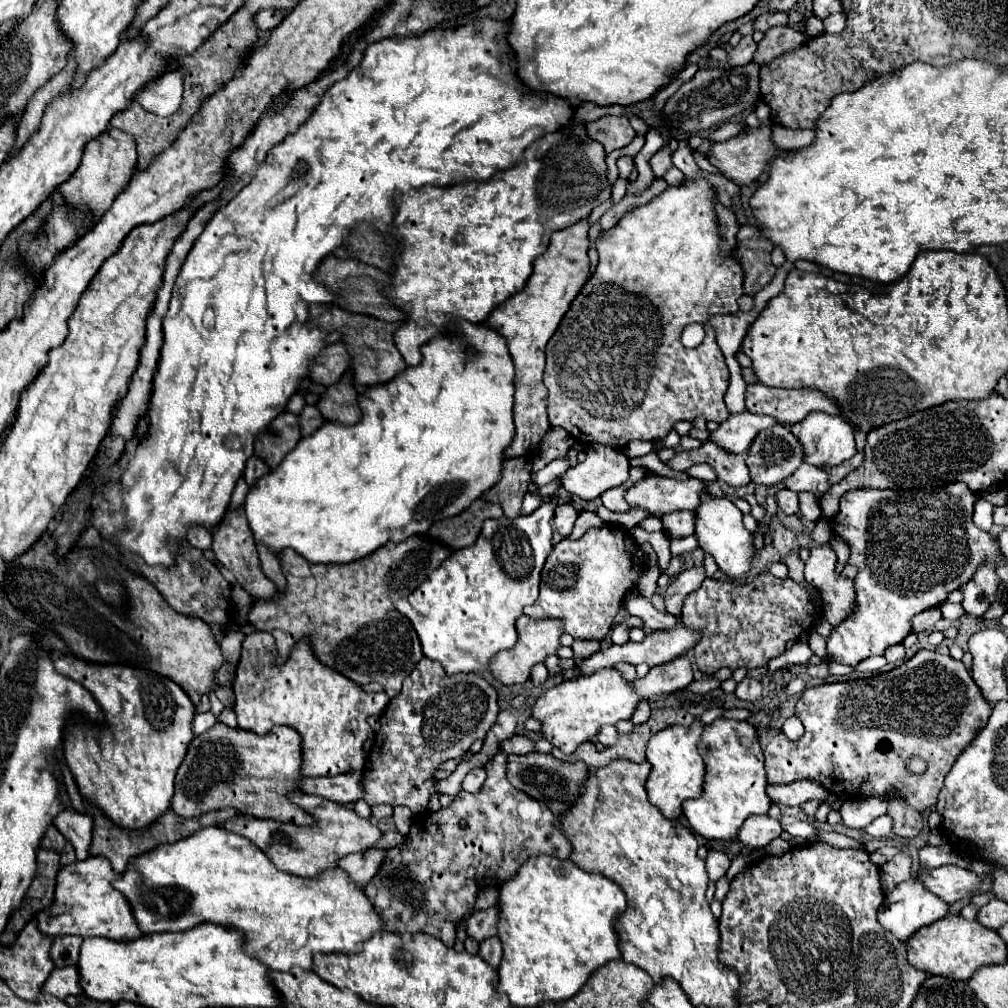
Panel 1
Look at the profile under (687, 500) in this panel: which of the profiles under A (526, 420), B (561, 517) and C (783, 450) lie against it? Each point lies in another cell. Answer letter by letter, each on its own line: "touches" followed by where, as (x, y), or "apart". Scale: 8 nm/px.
A: apart
B: apart
C: apart

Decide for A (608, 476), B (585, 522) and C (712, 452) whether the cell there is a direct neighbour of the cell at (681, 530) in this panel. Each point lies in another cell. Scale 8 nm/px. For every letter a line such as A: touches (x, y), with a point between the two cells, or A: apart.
A: apart
B: apart
C: apart

